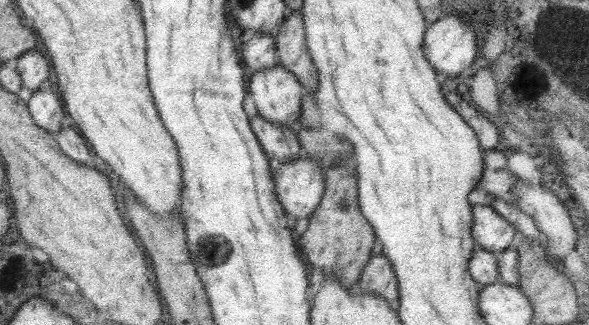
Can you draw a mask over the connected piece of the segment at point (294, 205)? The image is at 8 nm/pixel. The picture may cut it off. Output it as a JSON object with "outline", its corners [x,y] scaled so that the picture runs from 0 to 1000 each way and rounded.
{"outline":[[[511,477],[494,498],[482,498],[460,535],[470,615],[496,689],[504,674],[525,671],[547,606],[552,545],[542,498]]]}

